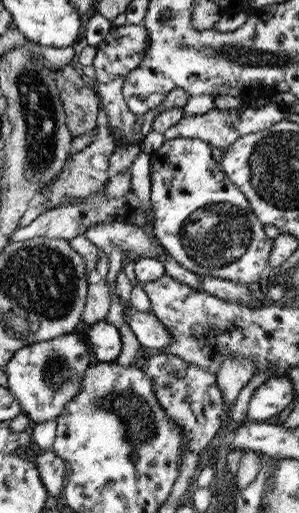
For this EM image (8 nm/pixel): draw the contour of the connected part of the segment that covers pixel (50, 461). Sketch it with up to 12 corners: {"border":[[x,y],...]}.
{"border":[[52,451],[33,458],[52,496],[64,490],[65,460]]}

